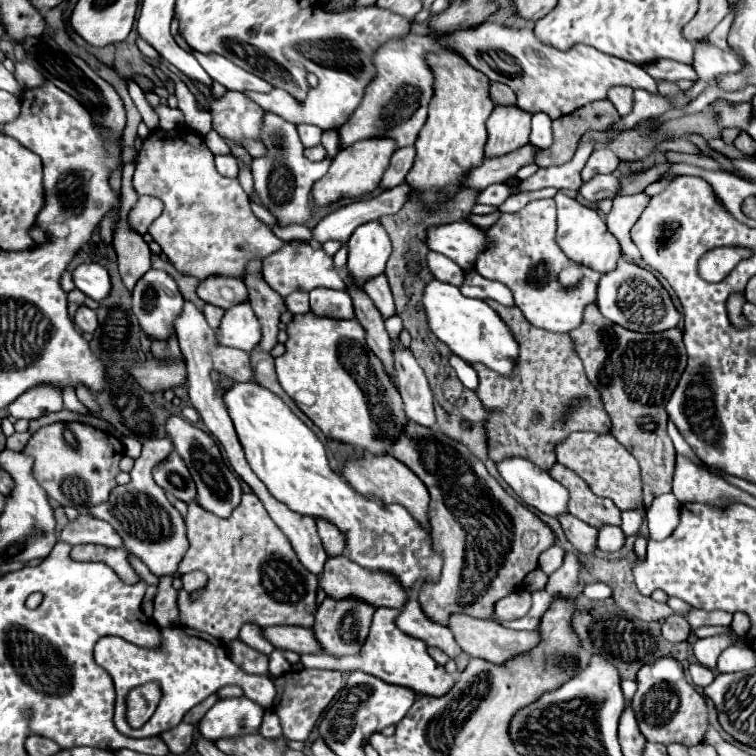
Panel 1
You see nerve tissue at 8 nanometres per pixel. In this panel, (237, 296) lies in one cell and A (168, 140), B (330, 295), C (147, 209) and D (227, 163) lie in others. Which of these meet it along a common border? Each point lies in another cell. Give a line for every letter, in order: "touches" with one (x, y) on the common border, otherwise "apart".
A: touches (221, 274)
B: apart
C: apart
D: apart

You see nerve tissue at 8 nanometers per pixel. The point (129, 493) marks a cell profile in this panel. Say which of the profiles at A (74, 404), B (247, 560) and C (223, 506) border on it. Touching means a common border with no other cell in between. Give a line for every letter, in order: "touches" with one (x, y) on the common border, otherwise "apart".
A: apart
B: touches (186, 536)
C: touches (171, 442)

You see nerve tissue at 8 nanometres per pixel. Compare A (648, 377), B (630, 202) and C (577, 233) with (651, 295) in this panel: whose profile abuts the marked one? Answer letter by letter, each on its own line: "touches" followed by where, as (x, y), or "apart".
A: touches (628, 328)
B: touches (628, 260)
C: touches (612, 268)

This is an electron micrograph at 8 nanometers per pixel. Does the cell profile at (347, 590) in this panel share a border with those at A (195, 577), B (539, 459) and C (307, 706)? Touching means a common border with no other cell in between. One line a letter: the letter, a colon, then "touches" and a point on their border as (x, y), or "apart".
A: apart
B: apart
C: apart

